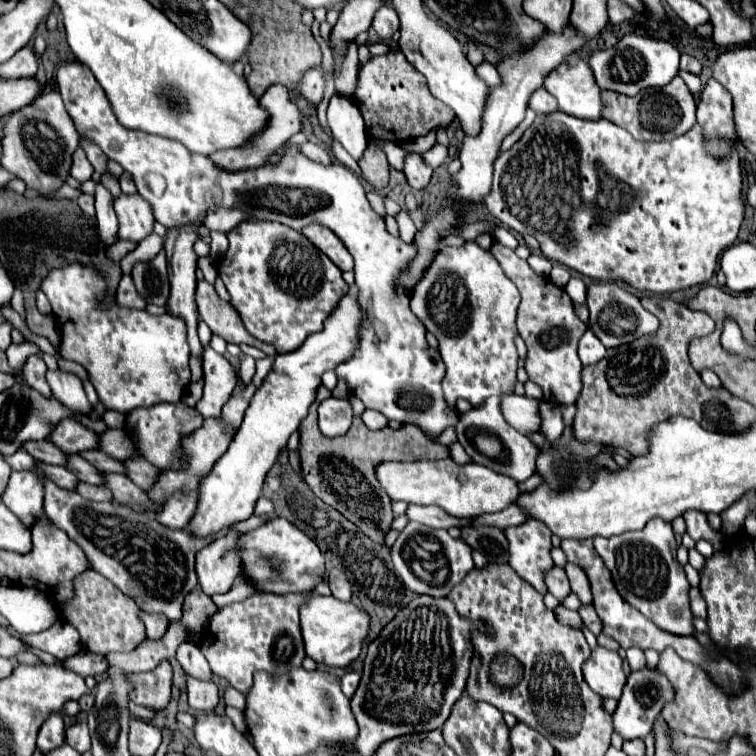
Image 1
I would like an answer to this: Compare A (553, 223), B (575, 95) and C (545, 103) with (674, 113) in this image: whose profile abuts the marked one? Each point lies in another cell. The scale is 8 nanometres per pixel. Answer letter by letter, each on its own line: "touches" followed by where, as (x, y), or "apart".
A: touches (645, 140)
B: touches (601, 102)
C: apart

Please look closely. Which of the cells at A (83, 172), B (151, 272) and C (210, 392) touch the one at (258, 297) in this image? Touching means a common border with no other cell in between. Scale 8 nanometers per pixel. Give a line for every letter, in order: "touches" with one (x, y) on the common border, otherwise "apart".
A: apart
B: apart
C: apart

